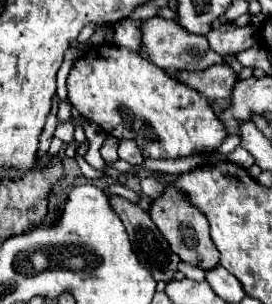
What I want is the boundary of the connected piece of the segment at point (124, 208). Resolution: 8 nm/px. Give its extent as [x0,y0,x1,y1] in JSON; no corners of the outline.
[109,193,181,281]

